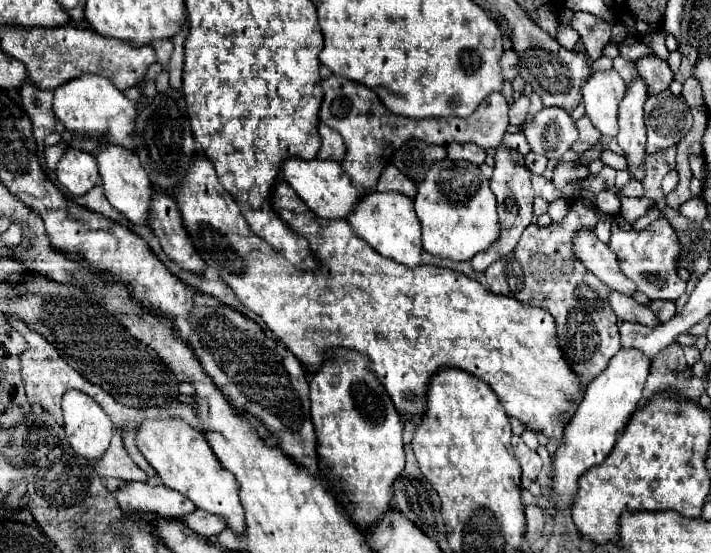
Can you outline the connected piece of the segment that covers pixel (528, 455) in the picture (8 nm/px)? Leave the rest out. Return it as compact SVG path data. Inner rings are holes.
M513 436L513 450L515 450L515 458L521 464L521 484L525 488L529 488L529 484L539 476L541 472L541 458L535 450L531 450L521 436Z

